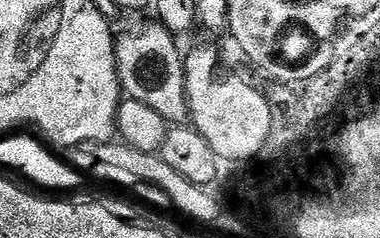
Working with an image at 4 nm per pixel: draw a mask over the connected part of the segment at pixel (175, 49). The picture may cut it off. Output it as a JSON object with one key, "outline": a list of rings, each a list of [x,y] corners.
{"outline":[[[157,19],[144,25],[135,25],[131,33],[121,36],[115,43],[115,73],[119,77],[120,90],[130,100],[145,103],[157,111],[172,126],[179,127],[188,120],[186,71],[184,54],[174,36]]]}

